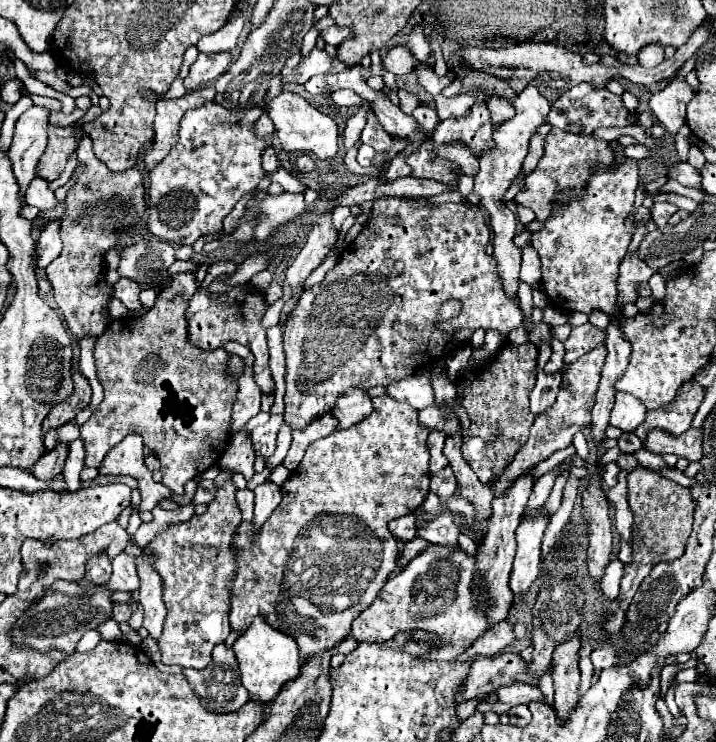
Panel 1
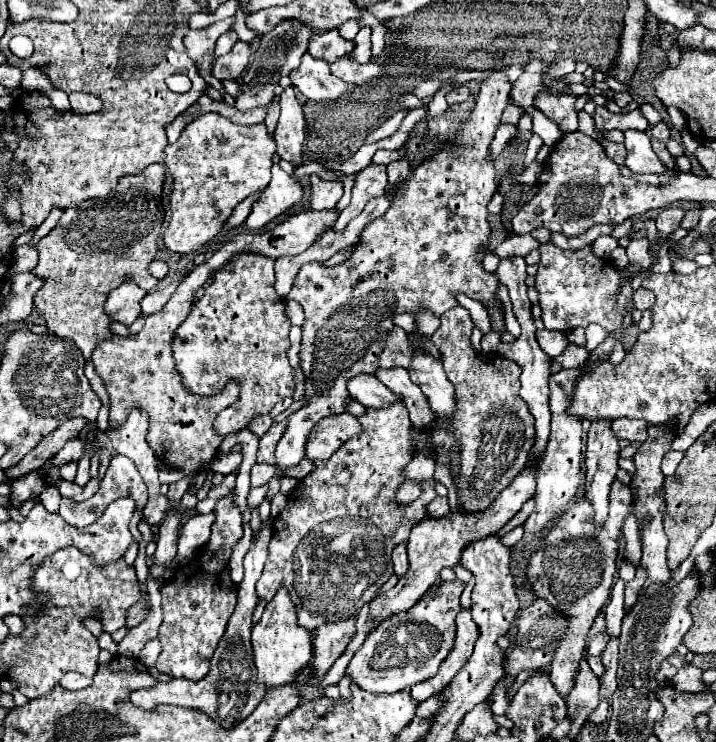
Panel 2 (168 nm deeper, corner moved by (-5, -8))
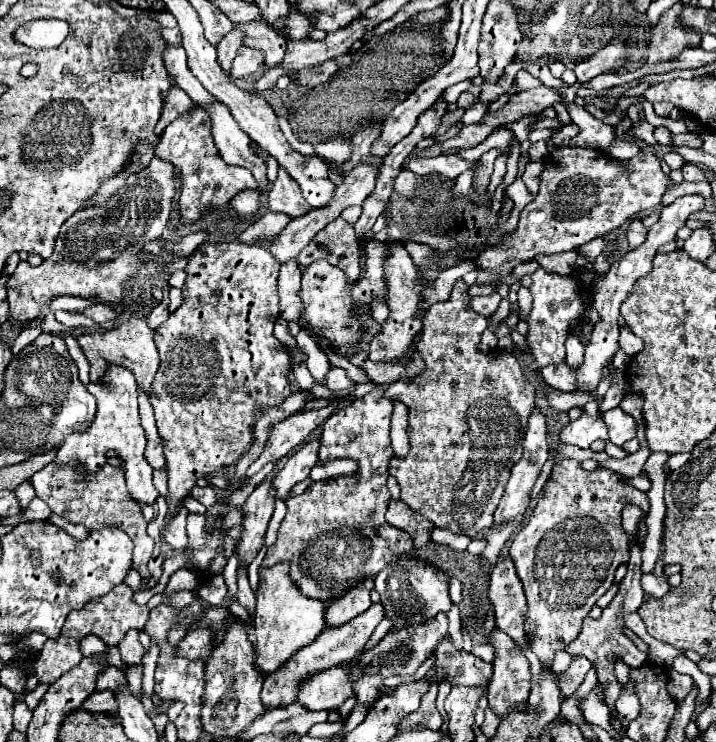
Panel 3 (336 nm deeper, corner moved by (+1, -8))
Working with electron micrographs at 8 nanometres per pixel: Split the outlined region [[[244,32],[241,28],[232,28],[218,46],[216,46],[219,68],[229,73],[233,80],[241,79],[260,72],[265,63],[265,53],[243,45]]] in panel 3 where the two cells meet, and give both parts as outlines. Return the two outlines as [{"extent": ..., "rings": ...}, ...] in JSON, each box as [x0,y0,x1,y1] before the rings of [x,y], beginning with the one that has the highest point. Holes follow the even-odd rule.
[{"extent":[216,28,244,74],"rings":[[[232,28],[232,31],[216,46],[218,52],[217,61],[222,72],[230,74],[231,65],[237,55],[238,48],[243,44],[243,38],[244,32],[241,28]]]},{"extent":[229,46,265,80],"rings":[[[244,46],[238,48],[236,57],[231,65],[229,76],[233,80],[241,79],[253,75],[255,72],[260,72],[265,63],[265,53],[258,49]]]}]

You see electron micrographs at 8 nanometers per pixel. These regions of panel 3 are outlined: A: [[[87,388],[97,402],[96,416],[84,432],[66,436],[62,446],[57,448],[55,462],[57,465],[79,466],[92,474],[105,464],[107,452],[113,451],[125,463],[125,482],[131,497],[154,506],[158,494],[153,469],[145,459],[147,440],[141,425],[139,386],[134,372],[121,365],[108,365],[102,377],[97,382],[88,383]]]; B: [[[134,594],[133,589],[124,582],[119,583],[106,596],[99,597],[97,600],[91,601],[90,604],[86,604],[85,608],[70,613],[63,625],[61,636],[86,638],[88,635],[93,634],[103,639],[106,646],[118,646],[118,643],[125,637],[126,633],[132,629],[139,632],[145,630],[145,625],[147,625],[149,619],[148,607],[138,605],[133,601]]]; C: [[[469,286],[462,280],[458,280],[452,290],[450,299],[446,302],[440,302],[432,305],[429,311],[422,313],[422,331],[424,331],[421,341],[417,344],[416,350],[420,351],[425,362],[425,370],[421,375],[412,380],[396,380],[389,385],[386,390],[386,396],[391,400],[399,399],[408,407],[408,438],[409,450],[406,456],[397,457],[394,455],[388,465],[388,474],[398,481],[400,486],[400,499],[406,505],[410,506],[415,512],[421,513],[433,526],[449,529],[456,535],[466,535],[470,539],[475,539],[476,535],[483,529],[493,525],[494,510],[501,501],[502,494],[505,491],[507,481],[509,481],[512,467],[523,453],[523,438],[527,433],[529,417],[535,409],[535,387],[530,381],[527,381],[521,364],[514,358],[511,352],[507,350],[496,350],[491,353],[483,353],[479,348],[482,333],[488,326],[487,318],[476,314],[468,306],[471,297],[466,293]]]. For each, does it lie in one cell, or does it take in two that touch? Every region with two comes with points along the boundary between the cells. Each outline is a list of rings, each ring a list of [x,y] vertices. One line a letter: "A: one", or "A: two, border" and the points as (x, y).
A: one
B: one
C: one

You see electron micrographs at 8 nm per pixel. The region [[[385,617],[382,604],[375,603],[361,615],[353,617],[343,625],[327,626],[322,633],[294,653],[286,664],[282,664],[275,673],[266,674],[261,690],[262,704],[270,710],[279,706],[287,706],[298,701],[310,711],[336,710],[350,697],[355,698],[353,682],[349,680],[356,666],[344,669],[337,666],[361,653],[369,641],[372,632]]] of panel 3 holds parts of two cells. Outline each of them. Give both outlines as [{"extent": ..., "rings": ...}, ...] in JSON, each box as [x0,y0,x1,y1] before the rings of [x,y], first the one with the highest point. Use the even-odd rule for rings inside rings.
[{"extent":[261,603,385,710],"rings":[[[375,603],[361,615],[353,617],[351,621],[343,625],[327,626],[322,633],[311,641],[310,645],[302,647],[297,653],[294,653],[286,664],[282,664],[275,673],[266,674],[263,678],[263,687],[261,690],[262,704],[270,710],[279,706],[287,706],[297,701],[299,690],[299,680],[307,677],[307,674],[314,674],[317,671],[330,669],[343,661],[348,661],[361,653],[364,645],[369,641],[372,632],[376,629],[382,619],[385,617],[382,604]]]},{"extent":[298,666,356,711],"rings":[[[334,666],[330,669],[317,671],[314,674],[307,674],[307,677],[299,680],[298,703],[310,711],[338,709],[350,697],[355,698],[353,682],[349,680],[351,672],[355,668],[356,666],[351,666],[350,669]]]}]

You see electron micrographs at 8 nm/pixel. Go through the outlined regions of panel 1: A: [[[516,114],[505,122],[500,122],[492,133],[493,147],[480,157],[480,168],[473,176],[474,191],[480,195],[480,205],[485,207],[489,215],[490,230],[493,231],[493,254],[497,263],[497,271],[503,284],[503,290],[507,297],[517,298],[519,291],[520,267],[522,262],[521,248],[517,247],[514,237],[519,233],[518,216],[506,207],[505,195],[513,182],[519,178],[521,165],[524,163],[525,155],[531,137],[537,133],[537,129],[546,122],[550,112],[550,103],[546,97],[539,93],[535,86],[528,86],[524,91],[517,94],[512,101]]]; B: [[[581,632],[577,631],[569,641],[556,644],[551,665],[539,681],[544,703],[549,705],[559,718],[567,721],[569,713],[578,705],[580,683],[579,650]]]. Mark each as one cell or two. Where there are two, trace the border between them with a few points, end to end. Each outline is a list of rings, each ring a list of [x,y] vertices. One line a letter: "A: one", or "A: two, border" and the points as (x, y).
A: one
B: two, border (551, 664), (552, 686), (554, 707)

